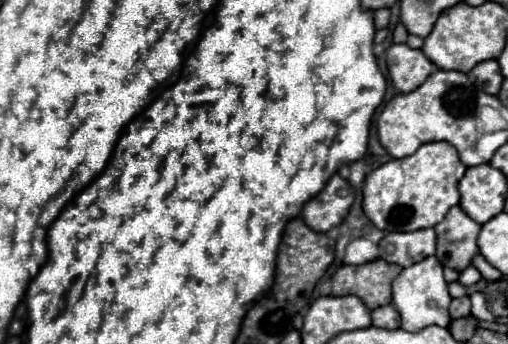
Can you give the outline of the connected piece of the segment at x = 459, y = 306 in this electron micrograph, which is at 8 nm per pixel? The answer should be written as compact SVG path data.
M460 297L460 299L452 299L450 303L450 317L468 317L470 315L470 299L468 297Z

